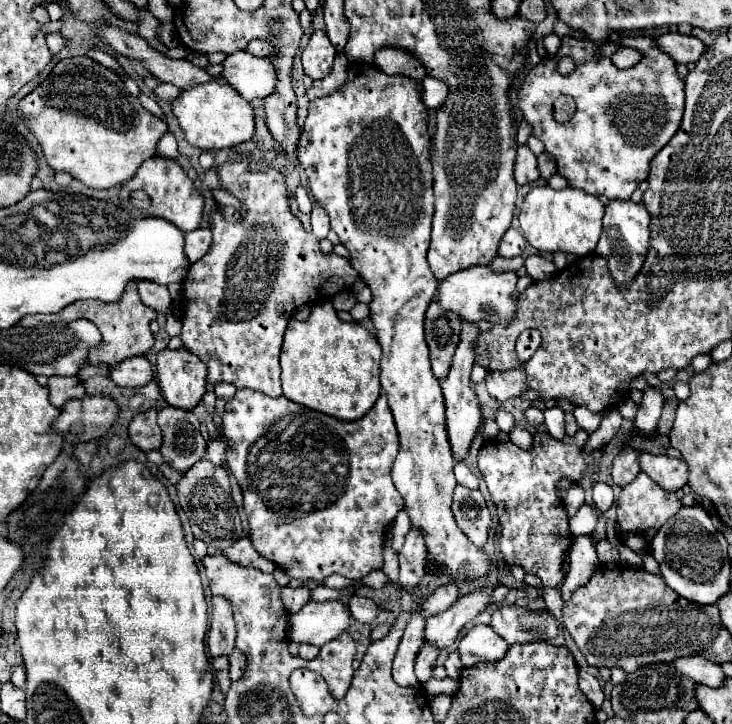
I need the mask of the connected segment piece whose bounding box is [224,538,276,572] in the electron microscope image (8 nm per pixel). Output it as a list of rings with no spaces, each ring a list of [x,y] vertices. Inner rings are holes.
[[[248,538],[236,540],[228,550],[224,550],[224,554],[226,554],[232,562],[236,562],[236,564],[240,564],[240,566],[258,568],[258,570],[262,570],[262,572],[274,572],[274,570],[276,570],[274,562],[268,562],[264,556],[260,556],[260,554],[254,550],[254,546],[252,546],[252,542],[250,542]]]

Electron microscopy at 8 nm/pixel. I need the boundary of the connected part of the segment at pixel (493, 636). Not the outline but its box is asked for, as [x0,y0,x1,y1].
[458,626,510,666]

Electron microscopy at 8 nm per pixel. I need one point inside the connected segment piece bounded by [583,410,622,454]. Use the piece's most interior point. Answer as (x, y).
(611, 422)

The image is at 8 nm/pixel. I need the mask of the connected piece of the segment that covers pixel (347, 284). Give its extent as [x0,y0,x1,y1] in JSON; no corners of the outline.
[182,162,360,396]

